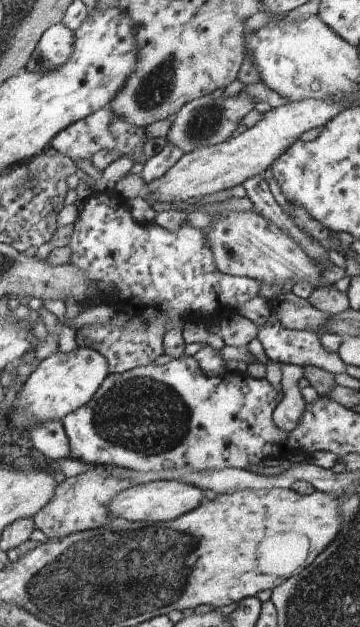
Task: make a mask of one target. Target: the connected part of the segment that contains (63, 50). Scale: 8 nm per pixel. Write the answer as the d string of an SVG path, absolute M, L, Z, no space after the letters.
M64 23L50 27L42 35L26 69L49 72L66 64L74 52L76 35Z

